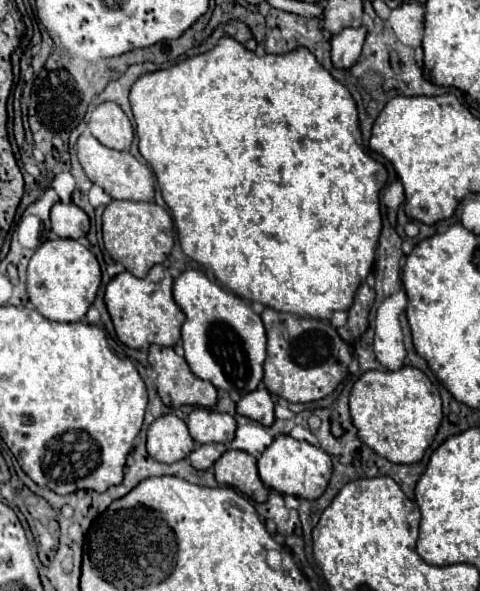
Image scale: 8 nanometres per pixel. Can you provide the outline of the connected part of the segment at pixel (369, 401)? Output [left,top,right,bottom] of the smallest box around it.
[350,367,442,463]

